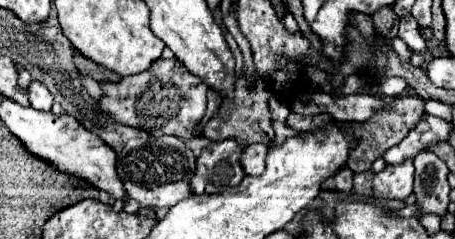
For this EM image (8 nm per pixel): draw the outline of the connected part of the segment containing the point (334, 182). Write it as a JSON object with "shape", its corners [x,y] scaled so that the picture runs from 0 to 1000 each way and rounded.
{"shape":[[[752,703],[743,728],[725,736],[708,770],[708,795],[734,795],[734,803],[769,812],[774,803],[774,720],[769,720],[769,703]]]}

